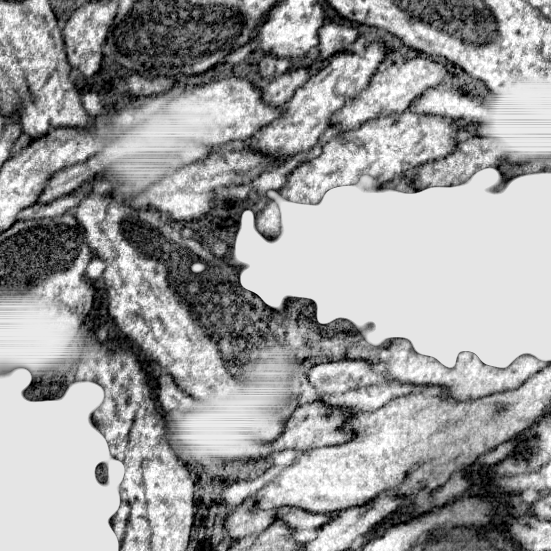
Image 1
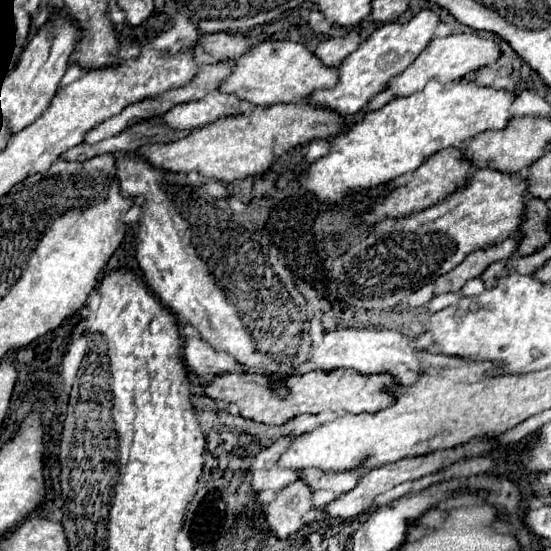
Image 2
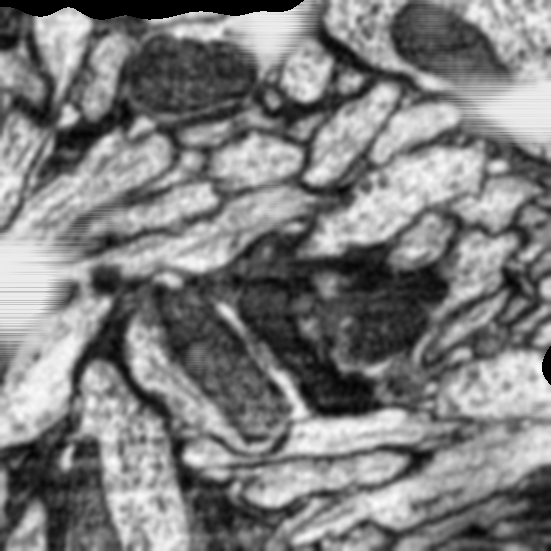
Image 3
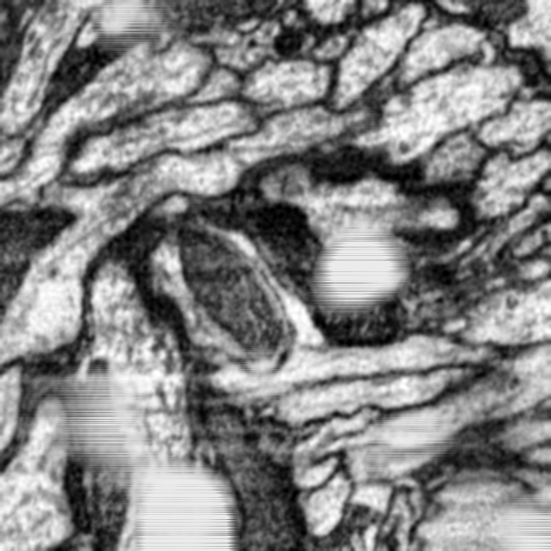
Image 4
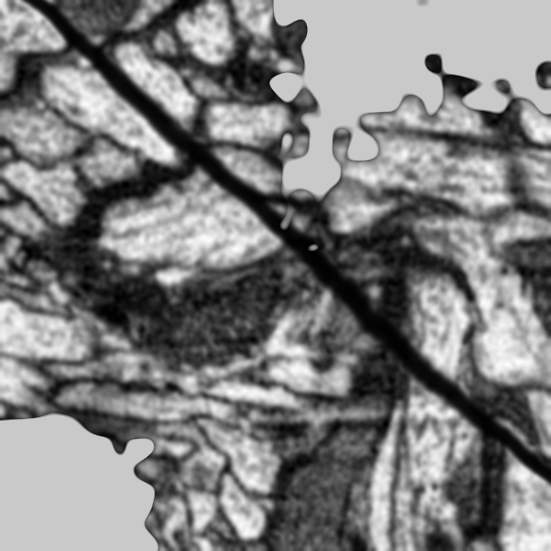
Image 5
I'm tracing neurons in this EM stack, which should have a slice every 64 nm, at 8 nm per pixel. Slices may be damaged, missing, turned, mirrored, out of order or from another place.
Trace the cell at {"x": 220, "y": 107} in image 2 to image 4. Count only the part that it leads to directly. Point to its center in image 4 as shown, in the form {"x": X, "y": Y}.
{"x": 189, "y": 129}

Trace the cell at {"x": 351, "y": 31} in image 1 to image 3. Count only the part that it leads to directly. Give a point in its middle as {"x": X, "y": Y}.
{"x": 352, "y": 81}

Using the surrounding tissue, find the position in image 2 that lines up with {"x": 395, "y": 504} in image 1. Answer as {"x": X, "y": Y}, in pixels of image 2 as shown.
{"x": 403, "y": 478}

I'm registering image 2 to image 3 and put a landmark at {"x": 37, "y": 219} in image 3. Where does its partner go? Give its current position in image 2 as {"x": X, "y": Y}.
{"x": 72, "y": 109}

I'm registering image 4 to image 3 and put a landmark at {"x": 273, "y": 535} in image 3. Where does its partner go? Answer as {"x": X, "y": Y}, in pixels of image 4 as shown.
{"x": 284, "y": 460}

